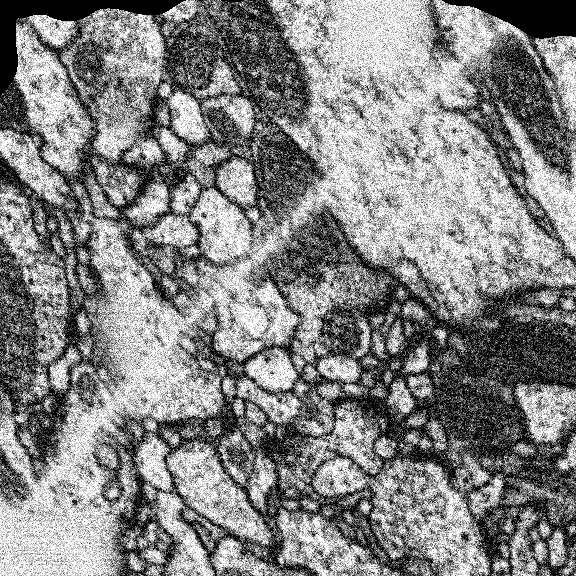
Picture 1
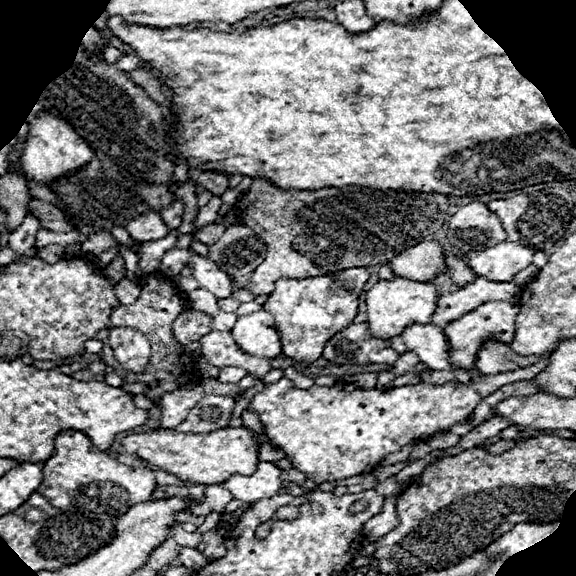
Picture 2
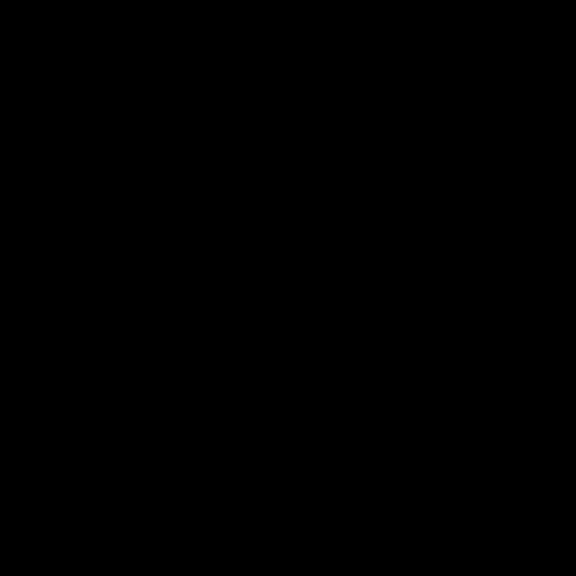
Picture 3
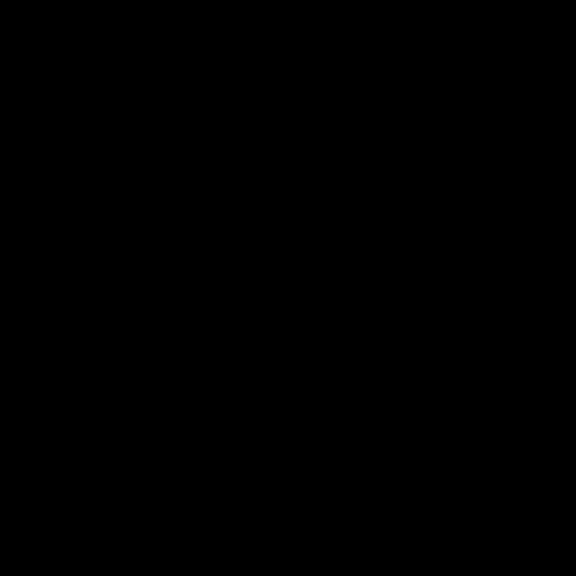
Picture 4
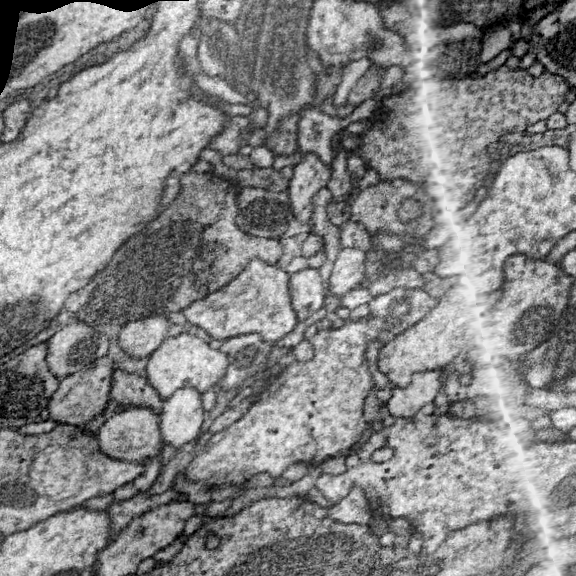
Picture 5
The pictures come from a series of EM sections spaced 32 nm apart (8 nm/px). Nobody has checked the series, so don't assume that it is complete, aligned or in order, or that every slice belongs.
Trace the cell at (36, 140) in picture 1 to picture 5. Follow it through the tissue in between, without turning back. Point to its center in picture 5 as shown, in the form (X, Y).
(146, 535)

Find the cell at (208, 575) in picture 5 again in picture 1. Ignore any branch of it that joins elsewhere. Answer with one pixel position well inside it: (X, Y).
(21, 287)

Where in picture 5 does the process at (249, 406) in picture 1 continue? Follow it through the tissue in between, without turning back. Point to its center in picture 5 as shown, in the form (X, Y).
(360, 296)

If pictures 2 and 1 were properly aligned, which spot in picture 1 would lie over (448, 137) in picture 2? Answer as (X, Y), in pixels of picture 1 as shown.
(318, 83)

